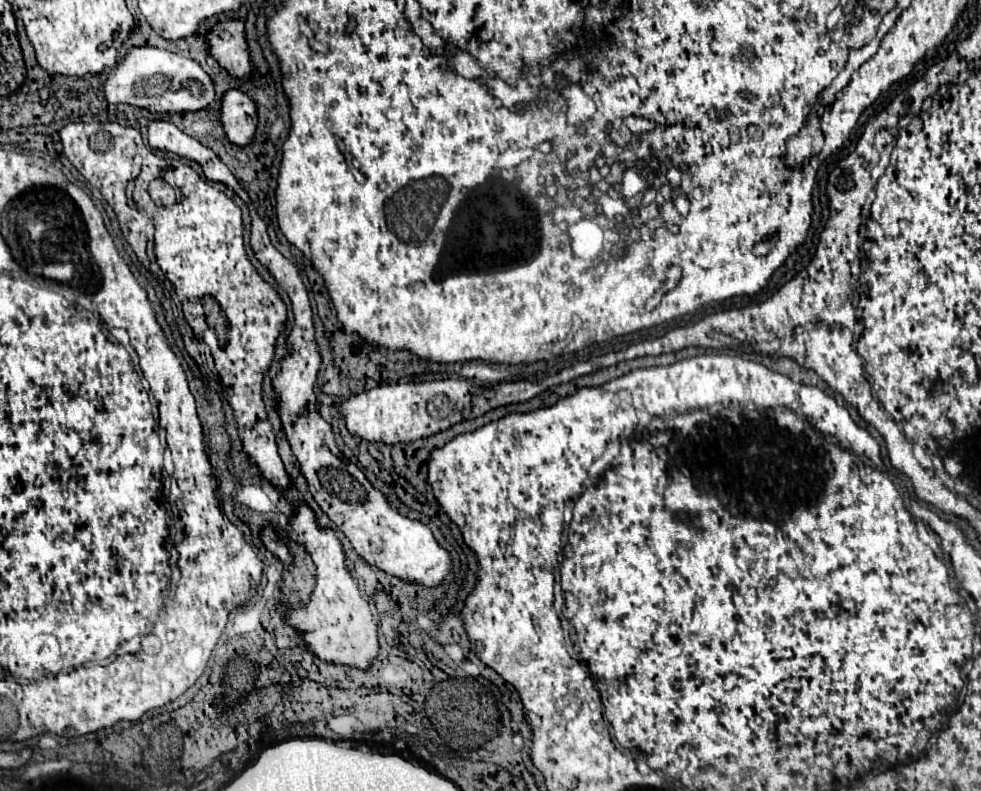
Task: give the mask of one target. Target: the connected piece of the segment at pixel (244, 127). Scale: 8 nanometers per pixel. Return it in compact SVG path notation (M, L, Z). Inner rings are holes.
M228 90L222 96L222 128L226 138L236 146L250 144L256 132L256 106L240 90Z

